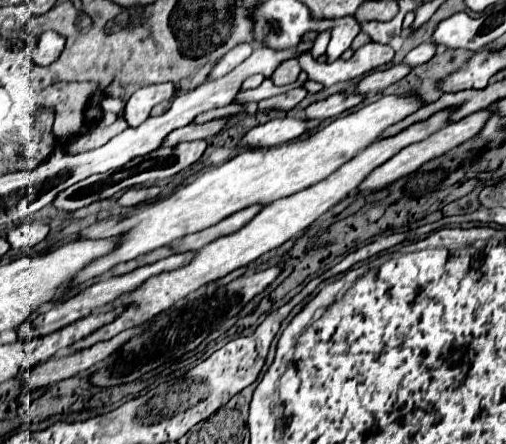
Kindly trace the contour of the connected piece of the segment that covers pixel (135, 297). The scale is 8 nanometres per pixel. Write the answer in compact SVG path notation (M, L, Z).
M441 109L437 111L435 115L431 115L429 119L425 121L419 121L415 125L409 125L409 129L403 129L403 133L397 133L393 137L385 137L385 139L379 139L375 143L371 143L367 149L363 149L361 153L357 153L351 161L347 161L345 165L341 165L335 173L331 173L327 179L299 191L299 193L293 193L291 197L283 197L283 201L275 201L275 205L265 205L261 209L259 215L255 215L245 227L241 227L237 233L231 233L231 235L225 235L225 237L219 237L215 239L213 243L209 243L207 247L199 249L197 257L181 267L181 269L175 269L175 271L167 271L167 273L161 273L161 275L155 275L151 279L147 279L145 285L137 287L129 297L121 297L117 303L129 303L129 307L109 325L103 325L101 329L97 329L95 333L91 333L89 337L77 341L73 345L73 349L85 349L85 347L91 347L99 341L105 341L105 339L111 339L115 337L117 333L125 331L125 329L131 329L131 327L137 327L137 325L143 325L147 323L153 315L165 311L165 309L171 309L177 301L181 301L183 297L187 297L189 293L197 291L199 287L203 287L205 283L211 283L219 277L225 277L227 273L239 269L239 267L245 267L249 265L251 261L255 261L257 257L261 257L263 253L271 251L271 249L277 249L281 247L287 239L295 237L297 233L301 233L305 227L309 227L315 219L319 219L329 207L337 205L339 201L343 201L349 193L353 193L361 183L363 183L363 177L367 177L367 173L371 173L373 169L377 169L379 165L383 165L383 161L389 161L395 153L399 153L403 147L411 145L411 143L417 143L417 141L423 141L427 139L431 133L443 129L443 125L447 125L451 119L451 109Z

